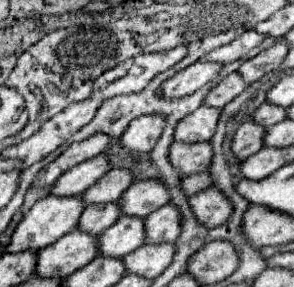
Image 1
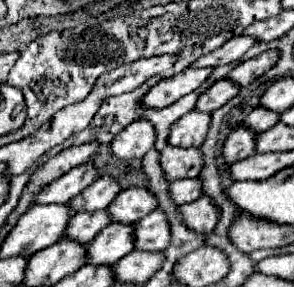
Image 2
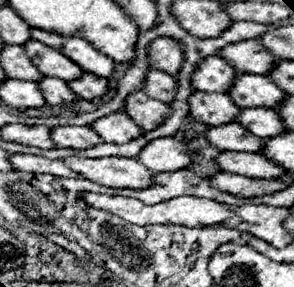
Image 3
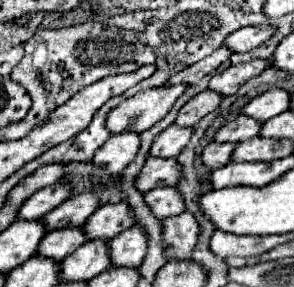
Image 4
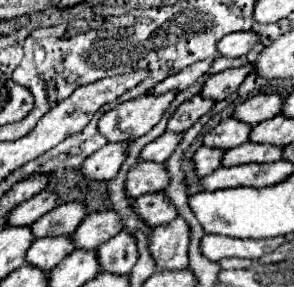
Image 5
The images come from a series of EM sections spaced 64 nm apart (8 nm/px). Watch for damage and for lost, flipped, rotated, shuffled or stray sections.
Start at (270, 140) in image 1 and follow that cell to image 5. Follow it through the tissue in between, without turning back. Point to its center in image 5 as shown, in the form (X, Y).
(244, 154)

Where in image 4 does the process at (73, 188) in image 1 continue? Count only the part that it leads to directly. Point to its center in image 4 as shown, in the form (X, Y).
(42, 202)

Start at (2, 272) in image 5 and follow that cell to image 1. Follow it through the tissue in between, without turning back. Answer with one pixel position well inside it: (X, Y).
(52, 218)

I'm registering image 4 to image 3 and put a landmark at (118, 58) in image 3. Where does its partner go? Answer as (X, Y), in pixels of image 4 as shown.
(225, 190)

